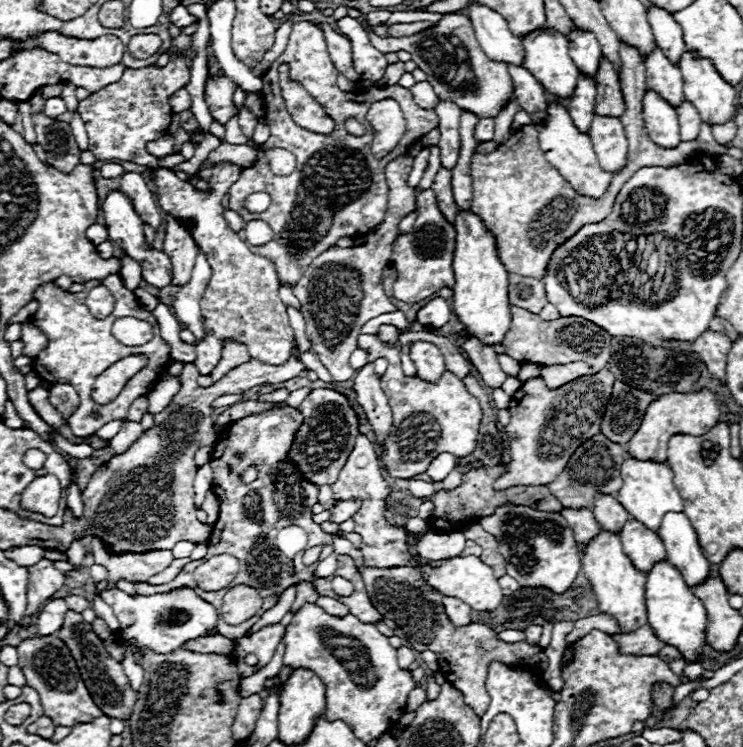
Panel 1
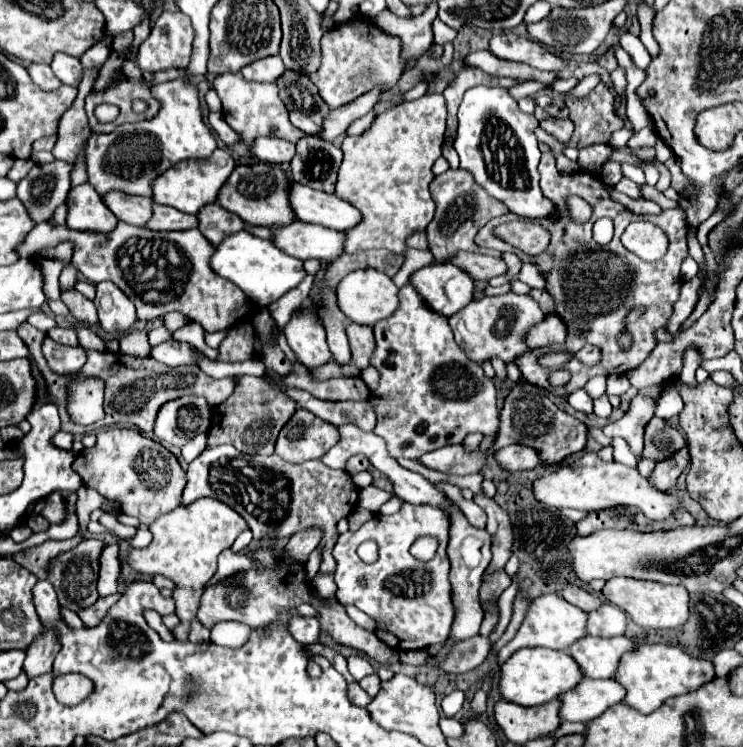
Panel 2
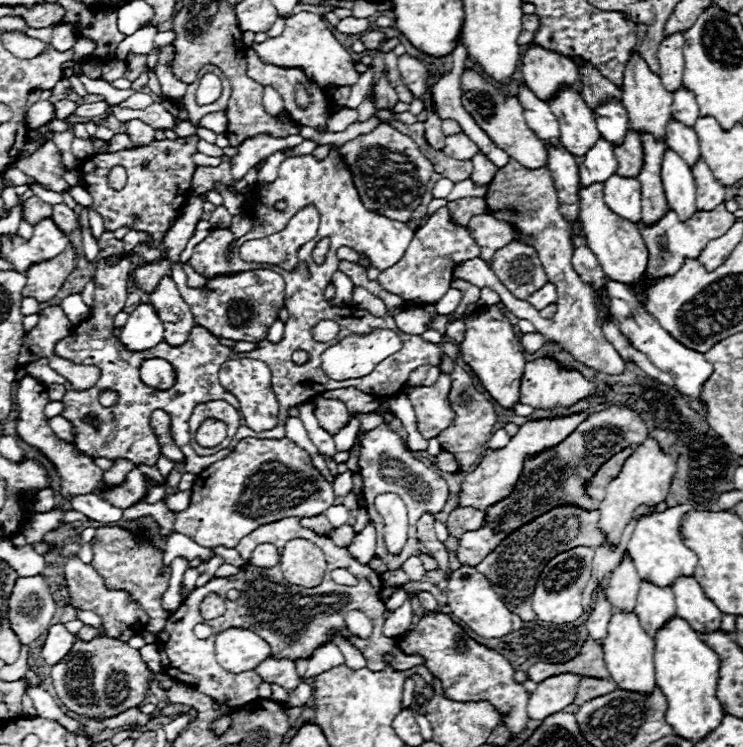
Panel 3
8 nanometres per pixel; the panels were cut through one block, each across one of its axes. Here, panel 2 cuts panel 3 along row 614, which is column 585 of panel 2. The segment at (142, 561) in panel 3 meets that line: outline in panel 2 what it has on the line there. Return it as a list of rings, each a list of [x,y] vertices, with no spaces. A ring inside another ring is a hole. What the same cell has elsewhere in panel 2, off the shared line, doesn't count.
[[[592,144],[588,148],[582,148],[580,150],[580,156],[578,156],[578,164],[580,168],[600,168],[606,164],[606,160],[610,158],[612,154],[612,148],[608,144]]]

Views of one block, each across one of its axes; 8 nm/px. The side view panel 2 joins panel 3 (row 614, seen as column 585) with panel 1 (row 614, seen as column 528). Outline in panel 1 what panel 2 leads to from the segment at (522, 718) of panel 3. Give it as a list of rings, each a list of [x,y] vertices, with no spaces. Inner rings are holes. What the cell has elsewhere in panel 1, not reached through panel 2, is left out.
[[[360,566],[360,572],[362,572],[364,584],[366,584],[366,590],[368,590],[368,596],[374,608],[378,608],[382,616],[386,616],[388,620],[394,620],[402,628],[408,644],[414,650],[418,652],[432,650],[438,654],[440,672],[450,684],[454,684],[464,694],[466,704],[470,704],[470,708],[474,708],[478,716],[482,716],[490,704],[490,696],[486,694],[486,686],[484,686],[486,676],[488,676],[488,666],[492,662],[524,666],[534,654],[542,652],[540,646],[530,646],[528,642],[508,644],[500,640],[492,628],[486,628],[484,624],[478,624],[478,622],[470,622],[466,626],[454,626],[448,620],[444,606],[440,604],[442,594],[436,588],[426,584],[418,568]],[[422,600],[434,602],[434,604],[422,604]]]

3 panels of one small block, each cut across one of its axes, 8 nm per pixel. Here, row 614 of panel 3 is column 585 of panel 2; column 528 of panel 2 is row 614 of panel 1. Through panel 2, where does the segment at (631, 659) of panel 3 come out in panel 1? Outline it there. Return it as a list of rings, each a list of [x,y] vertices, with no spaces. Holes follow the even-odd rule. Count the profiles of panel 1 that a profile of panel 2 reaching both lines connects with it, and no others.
[[[602,530],[586,548],[582,556],[582,572],[592,584],[594,596],[598,600],[598,610],[602,614],[610,614],[618,620],[620,634],[634,632],[648,622],[644,592],[646,592],[646,576],[634,570],[630,558],[622,552],[622,542],[616,534]]]

